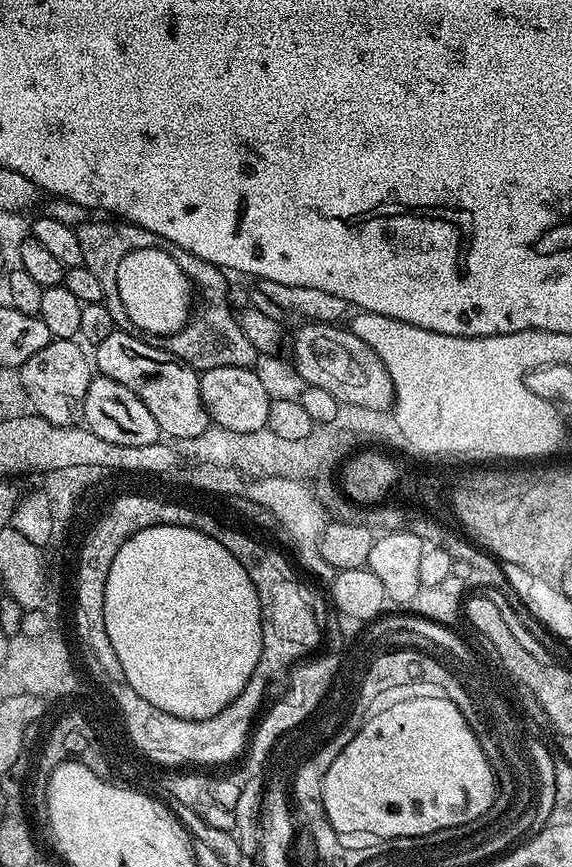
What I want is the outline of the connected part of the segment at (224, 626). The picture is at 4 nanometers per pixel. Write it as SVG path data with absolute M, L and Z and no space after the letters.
M150 526L146 530L134 534L120 547L118 554L114 554L113 564L115 568L112 568L111 580L109 580L108 583L108 631L111 632L112 643L116 645L116 651L119 652L120 659L124 662L124 668L127 669L128 679L132 680L132 684L135 684L132 692L141 695L142 698L146 698L147 702L152 702L154 706L158 706L160 710L166 711L167 714L176 715L180 717L180 719L200 721L209 719L211 716L216 716L228 703L232 703L238 698L238 694L244 689L246 682L254 674L254 670L258 666L258 658L264 655L264 635L262 634L262 622L264 620L260 617L260 595L256 593L256 587L250 576L245 575L245 572L241 572L240 565L232 560L230 550L226 550L226 546L222 546L222 542L218 542L210 534L199 532L193 528L187 528L186 526Z

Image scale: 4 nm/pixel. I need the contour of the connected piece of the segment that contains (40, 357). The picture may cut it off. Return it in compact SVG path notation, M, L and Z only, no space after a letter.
M53 338L44 349L34 354L34 358L27 360L18 369L31 411L46 418L46 422L54 426L76 426L83 421L86 390L94 375L89 353L87 356L83 350L85 351L75 339Z

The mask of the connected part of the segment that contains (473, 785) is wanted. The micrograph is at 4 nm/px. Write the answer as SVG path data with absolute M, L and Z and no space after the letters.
M451 699L447 701L412 700L412 704L396 704L396 708L384 712L384 716L376 716L376 720L372 720L372 724L363 724L354 732L352 741L338 754L338 758L334 759L334 762L330 764L330 768L326 771L323 804L327 820L340 831L355 829L360 830L368 838L389 836L392 842L396 842L401 838L434 834L435 831L446 830L447 827L460 827L471 822L471 820L478 819L480 815L485 814L491 808L497 791L497 775L494 771L494 764L483 752L478 737L475 736L474 730L468 725L461 710L458 710L458 706Z

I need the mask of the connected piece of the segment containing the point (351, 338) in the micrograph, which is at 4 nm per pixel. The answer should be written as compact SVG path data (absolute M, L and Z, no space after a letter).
M327 321L303 323L292 342L292 366L309 387L325 390L341 405L361 406L389 411L395 400L389 372L378 354L354 335L350 328L342 329Z

